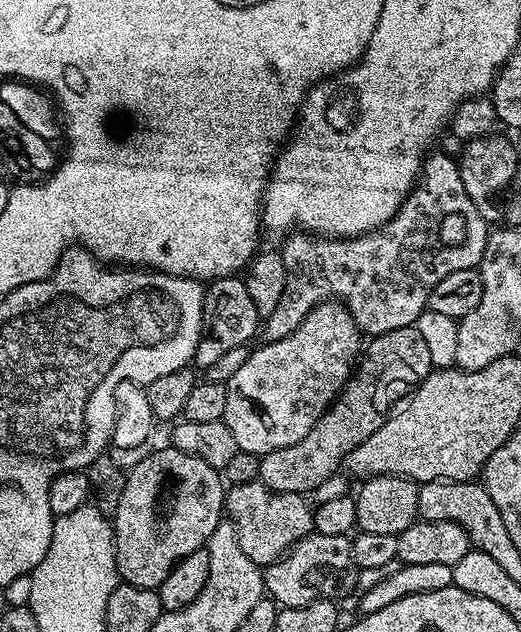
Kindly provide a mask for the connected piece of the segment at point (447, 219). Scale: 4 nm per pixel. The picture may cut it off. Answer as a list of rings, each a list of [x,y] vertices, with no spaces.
[[[428,154],[419,182],[400,205],[398,213],[384,227],[378,227],[375,231],[352,239],[312,237],[307,233],[291,233],[282,240],[285,293],[282,294],[277,309],[273,309],[273,313],[266,316],[262,324],[263,343],[281,341],[281,337],[289,337],[289,333],[293,333],[293,329],[297,329],[297,325],[305,321],[305,317],[314,307],[328,301],[342,303],[358,325],[360,332],[367,337],[384,335],[393,329],[410,327],[418,321],[420,313],[427,310],[429,293],[433,293],[437,281],[445,281],[449,273],[457,273],[461,269],[478,268],[485,253],[489,224],[481,217],[481,213],[477,213],[477,205],[473,205],[469,193],[465,193],[458,162],[447,155],[435,154]]]

